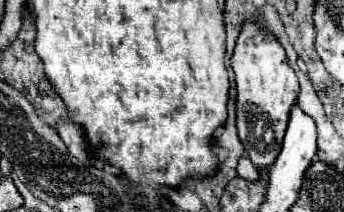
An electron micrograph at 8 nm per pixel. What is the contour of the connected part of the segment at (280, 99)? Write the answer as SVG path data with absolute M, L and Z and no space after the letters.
M246 21L232 55L232 69L236 75L236 115L238 115L238 135L246 149L248 159L258 167L270 167L280 149L288 127L290 109L296 105L300 87L294 69L286 63L284 47L270 35L264 33L264 23Z

